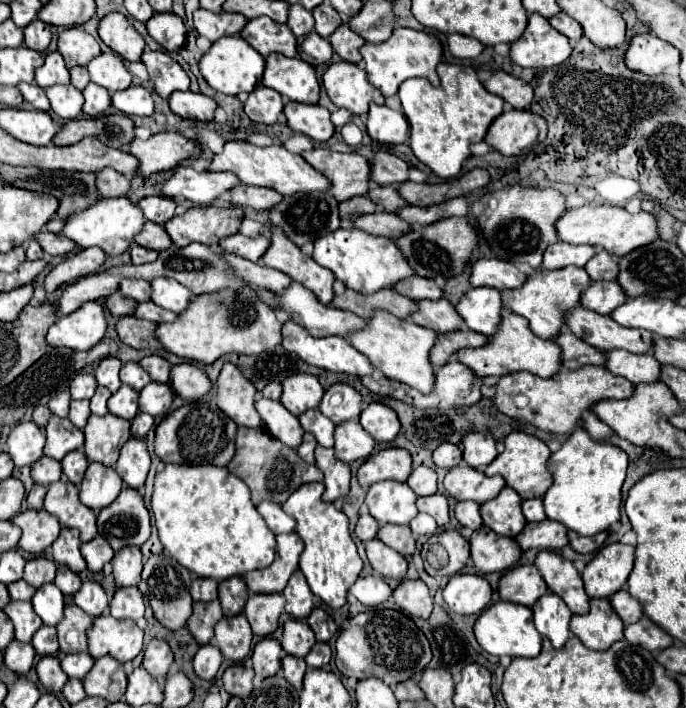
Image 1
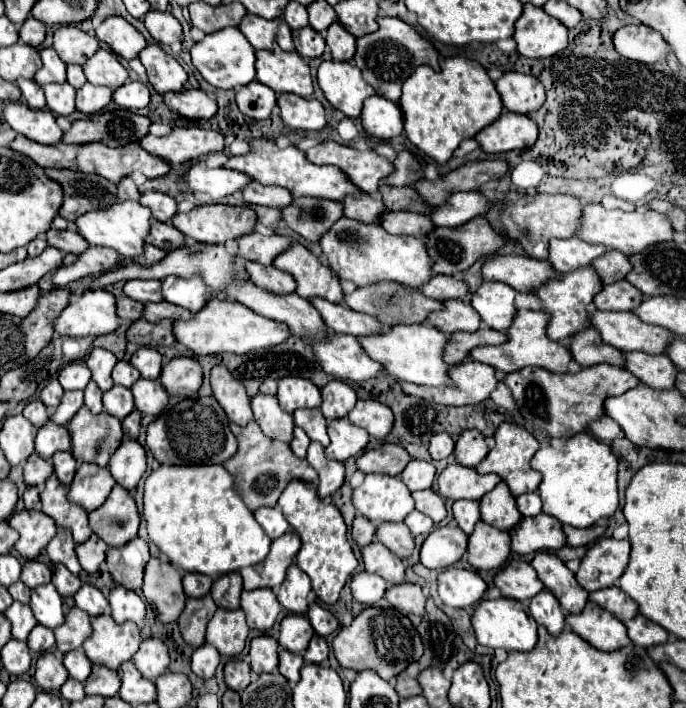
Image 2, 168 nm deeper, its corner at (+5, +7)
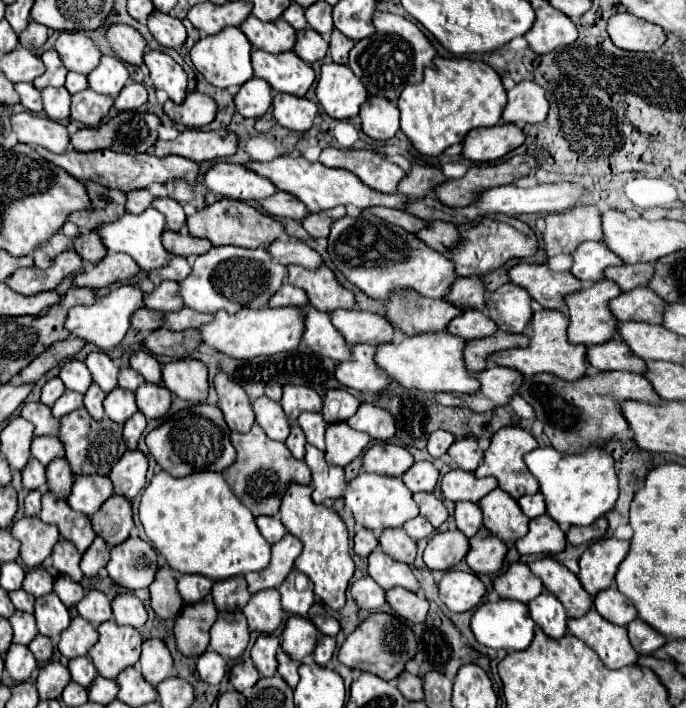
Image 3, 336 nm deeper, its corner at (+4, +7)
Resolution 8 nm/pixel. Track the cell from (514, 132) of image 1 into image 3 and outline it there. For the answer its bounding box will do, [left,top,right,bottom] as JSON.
[462,122,526,162]

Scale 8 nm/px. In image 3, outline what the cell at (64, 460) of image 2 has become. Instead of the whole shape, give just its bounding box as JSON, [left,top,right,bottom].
[46,458,74,498]

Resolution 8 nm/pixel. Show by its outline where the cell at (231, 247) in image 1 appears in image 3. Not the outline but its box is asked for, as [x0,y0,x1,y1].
[266,240,322,268]

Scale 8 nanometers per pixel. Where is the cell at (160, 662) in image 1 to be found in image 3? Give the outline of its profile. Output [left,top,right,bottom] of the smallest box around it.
[140,640,172,686]

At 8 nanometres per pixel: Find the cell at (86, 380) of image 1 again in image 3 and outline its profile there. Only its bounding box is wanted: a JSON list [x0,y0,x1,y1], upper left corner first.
[60,360,92,394]

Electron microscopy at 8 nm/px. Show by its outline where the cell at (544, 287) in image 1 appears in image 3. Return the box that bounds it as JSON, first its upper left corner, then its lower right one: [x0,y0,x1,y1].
[564,278,620,346]

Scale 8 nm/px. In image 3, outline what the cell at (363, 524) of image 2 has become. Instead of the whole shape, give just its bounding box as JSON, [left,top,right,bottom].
[354,528,378,558]

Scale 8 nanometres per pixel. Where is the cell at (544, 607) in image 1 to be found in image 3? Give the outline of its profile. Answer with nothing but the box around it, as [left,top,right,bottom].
[528,590,568,638]

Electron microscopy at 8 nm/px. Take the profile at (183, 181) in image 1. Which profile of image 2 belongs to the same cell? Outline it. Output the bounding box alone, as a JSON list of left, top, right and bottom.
[181,160,251,202]

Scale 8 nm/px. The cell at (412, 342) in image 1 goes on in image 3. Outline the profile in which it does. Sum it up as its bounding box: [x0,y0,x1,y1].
[374,332,478,394]

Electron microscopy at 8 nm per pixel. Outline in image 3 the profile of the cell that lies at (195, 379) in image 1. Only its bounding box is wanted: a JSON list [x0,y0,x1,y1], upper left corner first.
[162,358,208,402]

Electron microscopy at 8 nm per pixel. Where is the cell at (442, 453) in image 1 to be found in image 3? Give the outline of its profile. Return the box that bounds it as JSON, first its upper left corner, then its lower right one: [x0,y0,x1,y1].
[428,430,454,458]

